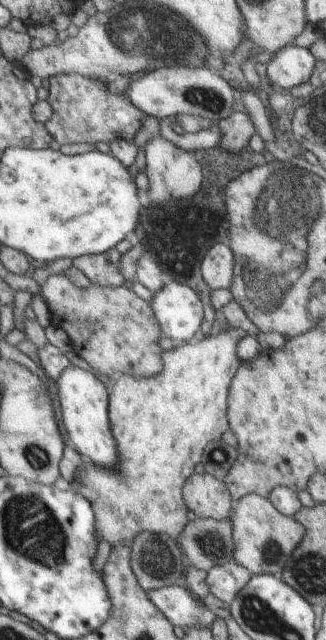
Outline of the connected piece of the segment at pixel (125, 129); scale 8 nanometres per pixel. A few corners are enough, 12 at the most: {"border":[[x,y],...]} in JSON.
{"border":[[50,78],[60,145],[132,142],[149,114],[99,78]]}

